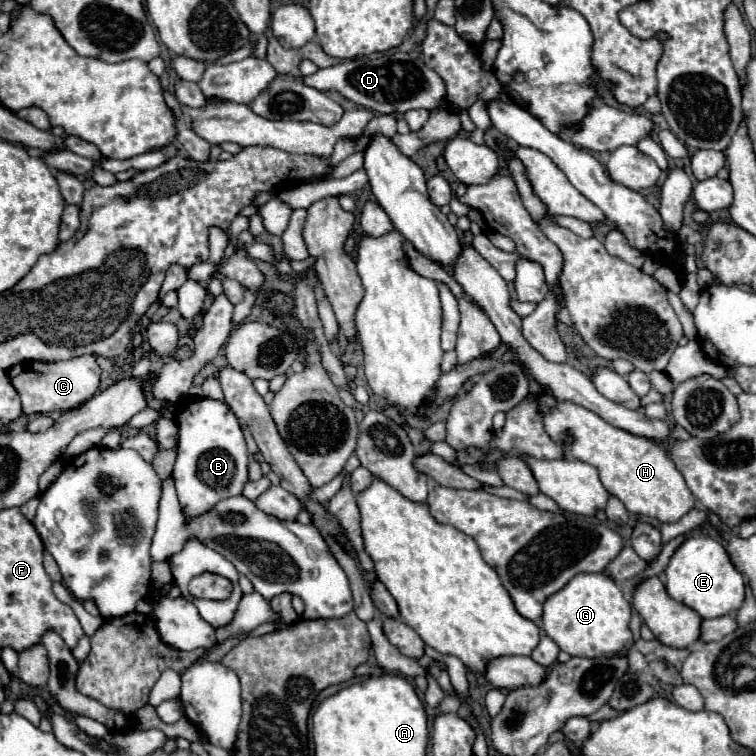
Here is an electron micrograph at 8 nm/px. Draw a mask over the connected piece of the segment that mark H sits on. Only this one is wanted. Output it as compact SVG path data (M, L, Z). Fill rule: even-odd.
M550 394L540 396L542 422L548 436L564 446L564 458L588 462L598 468L604 488L620 498L630 514L646 514L658 522L678 522L688 510L694 508L694 496L686 488L682 474L666 456L666 446L648 438L624 432L592 410L574 402L556 400ZM568 438L572 442L568 444Z

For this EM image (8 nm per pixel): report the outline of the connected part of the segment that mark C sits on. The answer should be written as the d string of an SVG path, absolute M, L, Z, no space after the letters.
M78 356L66 362L24 362L8 372L12 386L22 398L24 412L30 414L50 414L66 412L78 408L82 402L90 400L100 386L100 366L94 356Z

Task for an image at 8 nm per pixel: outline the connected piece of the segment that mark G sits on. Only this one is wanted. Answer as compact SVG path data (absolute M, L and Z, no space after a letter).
M578 574L544 602L542 630L570 656L600 658L626 654L634 644L630 632L632 606L606 574Z

